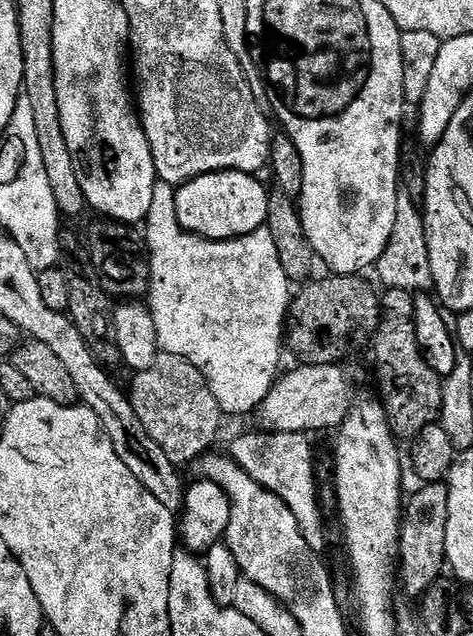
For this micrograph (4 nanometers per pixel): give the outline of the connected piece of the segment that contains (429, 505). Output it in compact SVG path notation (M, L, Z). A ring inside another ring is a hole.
M425 482L416 495L407 499L400 531L398 582L413 600L419 600L445 573L446 515L450 513L450 496L444 482Z

